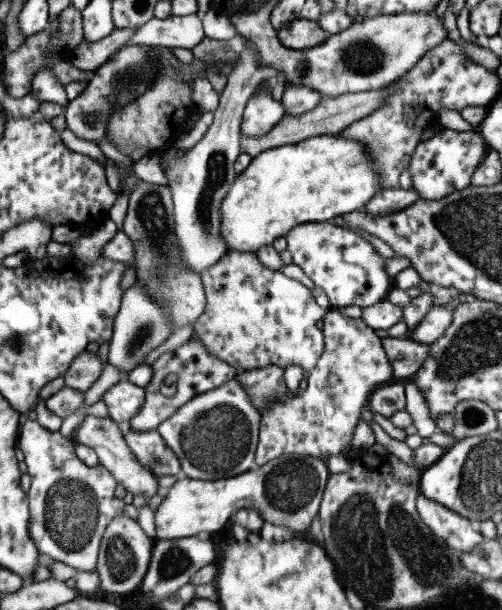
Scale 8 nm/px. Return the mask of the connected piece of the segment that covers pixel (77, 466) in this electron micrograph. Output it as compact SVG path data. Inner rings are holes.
M30 419L20 426L16 445L23 454L26 472L30 477L30 484L25 492L29 512L28 536L39 553L47 554L78 571L90 571L96 570L98 545L106 523L118 513L124 514L125 503L114 497L116 482L110 472L100 464L96 467L82 464L75 455L75 446L71 438L64 438L58 431L49 432Z

